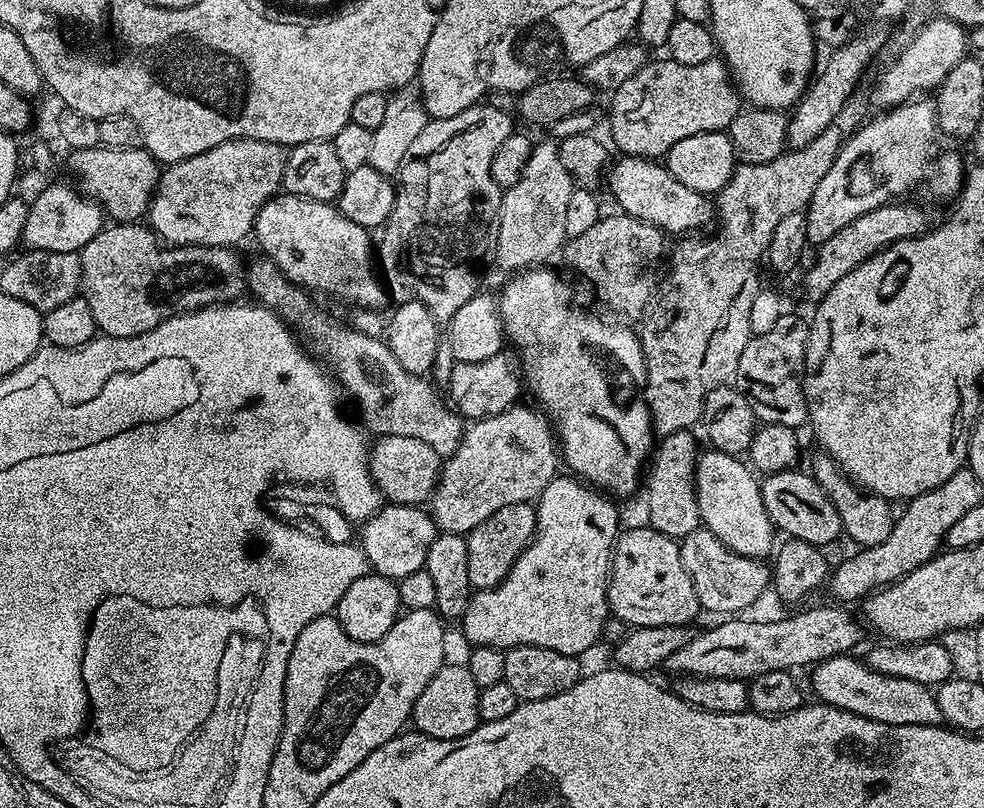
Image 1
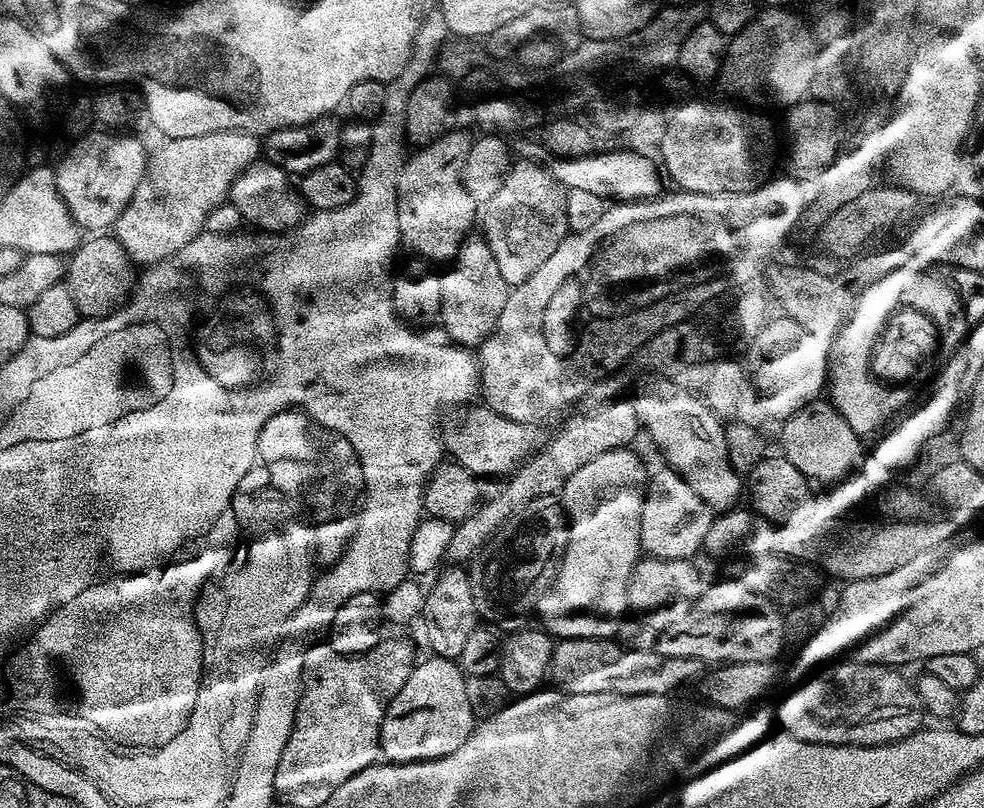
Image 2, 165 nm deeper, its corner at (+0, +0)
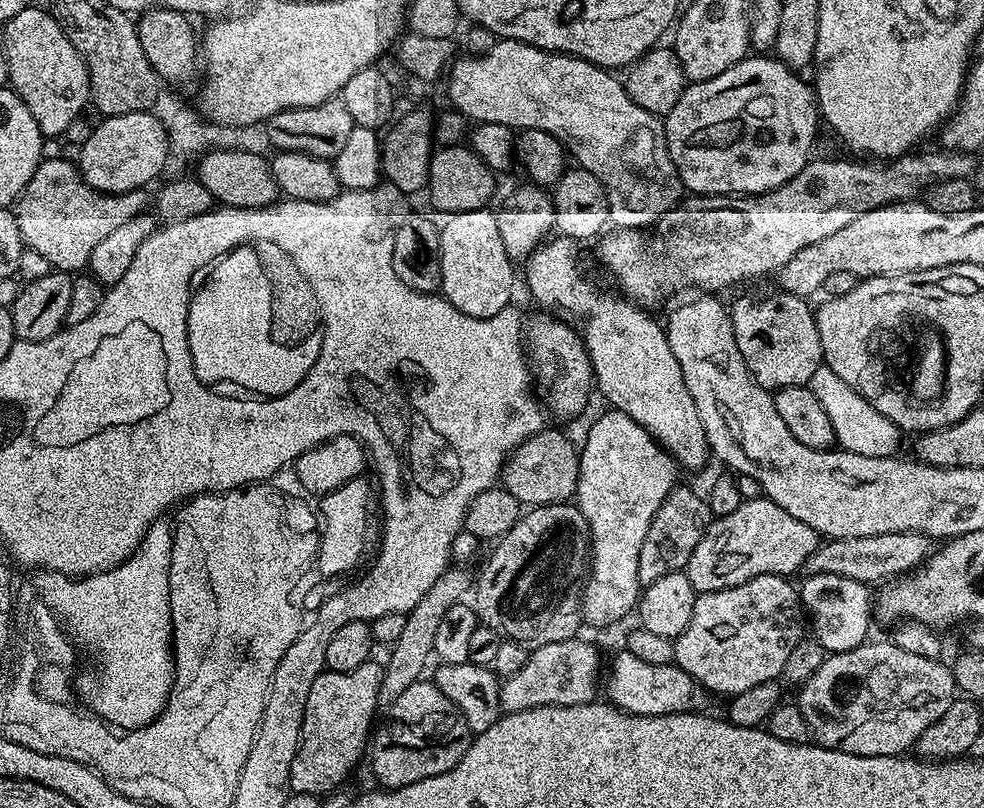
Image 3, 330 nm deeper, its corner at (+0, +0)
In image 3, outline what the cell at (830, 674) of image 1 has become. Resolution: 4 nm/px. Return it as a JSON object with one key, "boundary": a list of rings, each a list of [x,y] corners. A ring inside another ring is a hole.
{"boundary":[[[621,650],[612,660],[612,665],[606,668],[606,688],[608,684],[607,703],[623,712],[635,716],[665,716],[675,712],[695,712],[704,710],[710,699],[710,693],[704,685],[700,684],[686,670],[677,664],[655,664],[642,662],[642,658],[633,652]]]}

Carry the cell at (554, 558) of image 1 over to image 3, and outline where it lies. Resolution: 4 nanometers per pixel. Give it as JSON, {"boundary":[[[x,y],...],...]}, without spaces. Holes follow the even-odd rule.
{"boundary":[[[615,410],[607,411],[593,422],[584,440],[584,448],[582,444],[579,449],[580,477],[574,497],[581,514],[586,518],[590,533],[590,579],[583,585],[582,616],[596,628],[618,623],[631,608],[633,611],[637,607],[642,591],[638,578],[638,554],[654,514],[658,514],[662,502],[678,484],[678,465],[672,455],[646,429],[638,426],[634,418]]]}

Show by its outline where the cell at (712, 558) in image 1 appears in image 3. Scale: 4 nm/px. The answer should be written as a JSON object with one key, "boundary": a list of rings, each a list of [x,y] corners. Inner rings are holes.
{"boundary":[[[920,532],[874,534],[870,538],[829,539],[816,549],[806,568],[809,573],[841,575],[843,578],[852,578],[855,582],[876,586],[919,568],[930,555],[928,544],[929,537]]]}

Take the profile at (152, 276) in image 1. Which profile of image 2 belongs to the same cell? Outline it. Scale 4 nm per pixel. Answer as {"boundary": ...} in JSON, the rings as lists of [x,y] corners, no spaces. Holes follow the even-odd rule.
{"boundary":[[[96,234],[88,239],[71,253],[66,264],[66,283],[70,294],[74,294],[74,306],[78,306],[81,317],[110,316],[129,303],[134,287],[134,265],[115,235]]]}

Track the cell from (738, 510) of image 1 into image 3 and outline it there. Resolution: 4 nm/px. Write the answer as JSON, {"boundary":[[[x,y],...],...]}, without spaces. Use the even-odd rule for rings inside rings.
{"boundary":[[[556,234],[536,249],[523,265],[525,268],[522,280],[523,283],[524,280],[528,283],[529,294],[544,307],[541,309],[555,310],[557,313],[565,312],[560,314],[578,325],[584,338],[584,349],[588,352],[592,363],[594,384],[599,395],[601,392],[612,403],[609,405],[615,411],[634,418],[638,426],[646,429],[672,455],[681,469],[702,467],[707,460],[710,460],[706,430],[702,426],[702,418],[698,418],[698,406],[694,406],[694,398],[690,398],[690,390],[686,390],[686,382],[682,378],[682,366],[678,366],[674,350],[670,350],[665,325],[661,321],[659,324],[654,317],[647,316],[644,313],[647,311],[639,303],[615,291],[607,292],[606,289],[599,288],[594,281],[588,280],[583,266],[580,265],[580,248],[581,245],[577,241]]]}

